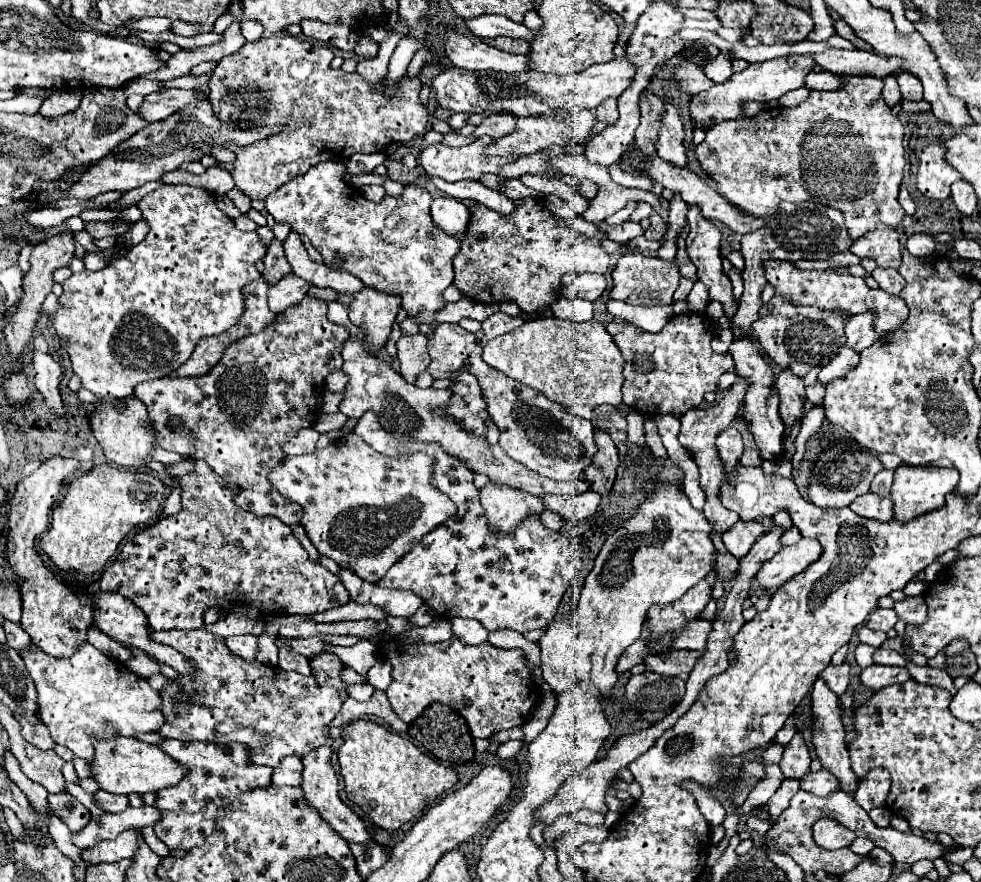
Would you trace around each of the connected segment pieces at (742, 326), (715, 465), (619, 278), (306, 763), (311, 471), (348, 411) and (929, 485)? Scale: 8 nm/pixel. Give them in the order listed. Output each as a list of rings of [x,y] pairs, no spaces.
[[[821,205],[819,211],[797,209],[789,215],[785,215],[785,221],[783,219],[777,221],[775,227],[765,225],[759,231],[743,235],[741,253],[745,257],[745,269],[743,269],[745,291],[739,299],[739,309],[737,309],[737,313],[733,317],[733,325],[731,325],[731,331],[735,333],[735,337],[751,337],[751,323],[759,317],[759,311],[763,307],[761,291],[767,285],[767,279],[763,273],[763,261],[773,259],[773,257],[781,257],[787,261],[797,261],[797,259],[823,261],[839,251],[849,251],[851,243],[853,243],[853,239],[847,233],[843,213],[839,213],[837,209],[827,207],[827,205]]]
[[[737,379],[737,381],[729,387],[729,391],[727,391],[723,397],[717,399],[715,405],[709,405],[709,407],[695,407],[695,409],[689,409],[687,413],[681,415],[679,443],[693,455],[695,463],[699,465],[699,471],[701,471],[701,485],[703,485],[703,489],[707,491],[707,503],[705,503],[703,513],[705,513],[707,521],[709,521],[711,527],[713,527],[711,539],[713,539],[713,545],[715,545],[717,551],[719,551],[717,567],[715,567],[717,579],[727,579],[727,577],[731,577],[731,575],[737,571],[737,567],[739,567],[739,559],[735,559],[733,555],[727,555],[725,549],[723,549],[723,543],[721,543],[721,535],[723,535],[733,523],[737,523],[739,517],[737,517],[737,513],[733,513],[733,511],[729,511],[729,509],[725,509],[725,507],[721,505],[721,497],[719,497],[719,495],[721,495],[721,485],[723,485],[723,461],[721,461],[721,457],[719,457],[719,449],[717,449],[715,441],[717,441],[717,437],[719,437],[721,431],[733,427],[733,421],[735,421],[737,413],[739,413],[739,409],[741,409],[743,403],[745,403],[747,389],[749,389],[747,381],[745,381],[745,379]]]
[[[625,253],[619,263],[615,265],[613,273],[613,289],[611,289],[611,299],[625,301],[629,305],[671,305],[673,303],[673,293],[679,285],[679,269],[677,265],[669,265],[665,261],[657,261],[653,255],[643,255],[643,253]]]
[[[321,745],[317,749],[313,749],[313,753],[307,753],[303,757],[303,783],[301,789],[305,793],[305,799],[309,803],[313,803],[313,807],[321,813],[321,817],[337,831],[341,833],[341,837],[345,837],[349,843],[371,843],[373,837],[367,831],[363,819],[351,809],[347,807],[341,797],[339,797],[339,781],[337,775],[331,767],[331,745]]]
[[[349,433],[315,453],[287,457],[269,477],[281,495],[297,501],[305,509],[301,525],[321,555],[333,559],[341,569],[353,571],[367,583],[379,583],[391,565],[419,545],[437,525],[443,525],[457,513],[457,505],[431,485],[429,473],[431,459],[425,453],[391,459],[371,449],[359,435]]]
[[[349,339],[343,345],[343,369],[349,375],[349,383],[343,393],[343,401],[339,405],[339,411],[347,417],[359,419],[365,411],[373,411],[379,417],[379,423],[385,431],[391,431],[391,435],[401,441],[417,441],[417,443],[437,443],[445,453],[457,461],[461,461],[467,469],[473,473],[485,473],[495,485],[511,487],[511,489],[523,489],[531,495],[545,495],[545,493],[559,493],[559,495],[579,495],[591,489],[591,483],[585,479],[579,481],[539,481],[535,471],[529,471],[515,459],[509,459],[505,449],[497,443],[491,445],[487,437],[477,437],[469,433],[457,419],[451,415],[435,413],[437,409],[445,409],[445,405],[451,401],[453,391],[451,389],[421,389],[417,385],[409,385],[389,363],[381,361],[373,353],[369,353],[363,345],[363,341]]]
[[[901,465],[895,469],[891,501],[893,501],[893,519],[899,523],[907,523],[915,517],[921,517],[929,511],[941,509],[945,505],[945,497],[953,493],[957,487],[957,471],[941,469],[941,467],[909,467]]]

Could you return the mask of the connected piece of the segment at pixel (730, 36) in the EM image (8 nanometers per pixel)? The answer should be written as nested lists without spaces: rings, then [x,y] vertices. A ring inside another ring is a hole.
[[[722,27],[717,31],[718,35],[729,42],[739,41],[749,33],[748,28],[727,28]]]

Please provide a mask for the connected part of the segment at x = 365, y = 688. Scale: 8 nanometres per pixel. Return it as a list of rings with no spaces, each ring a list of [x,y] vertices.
[[[357,683],[357,685],[351,685],[349,687],[349,695],[357,701],[367,701],[371,695],[373,695],[373,685],[367,685],[367,683]]]

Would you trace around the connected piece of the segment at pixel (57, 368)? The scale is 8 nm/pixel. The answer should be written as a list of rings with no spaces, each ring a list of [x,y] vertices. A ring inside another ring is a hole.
[[[33,349],[33,367],[35,367],[35,387],[43,393],[49,405],[61,407],[61,395],[59,395],[59,384],[63,376],[63,370],[51,353],[39,353]]]

